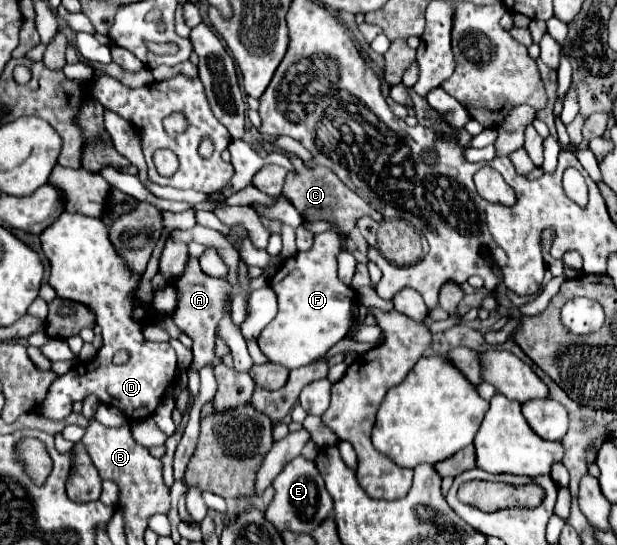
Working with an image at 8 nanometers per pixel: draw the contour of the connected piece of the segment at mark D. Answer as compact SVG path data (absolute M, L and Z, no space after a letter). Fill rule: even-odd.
M63 213L51 227L41 233L43 253L51 263L49 283L61 299L89 305L95 323L103 329L103 347L93 361L75 365L67 375L55 379L47 399L39 405L39 413L49 419L65 419L75 401L87 395L97 395L105 405L117 407L127 419L139 421L157 409L167 389L175 383L177 357L169 343L153 343L143 337L143 325L151 319L133 319L133 293L141 275L133 273L127 263L115 253L109 241L109 229L101 219L79 213ZM117 351L129 351L125 365L115 365L111 359ZM131 355L135 357L131 361Z

